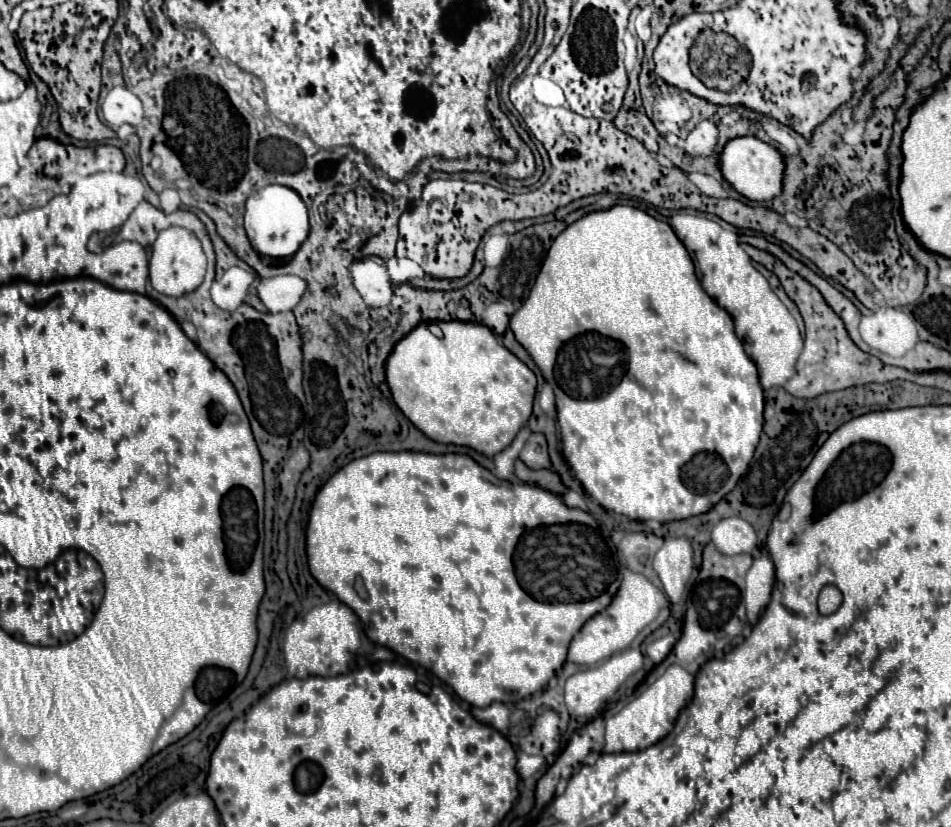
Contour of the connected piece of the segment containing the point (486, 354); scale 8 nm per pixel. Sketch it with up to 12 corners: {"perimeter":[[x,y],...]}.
{"perimeter":[[486,325],[414,327],[384,363],[432,441],[492,457],[536,375]]}

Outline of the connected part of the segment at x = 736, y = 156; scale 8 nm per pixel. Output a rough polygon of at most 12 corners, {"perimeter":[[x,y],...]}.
{"perimeter":[[758,137],[730,139],[718,167],[750,201],[782,191],[784,161]]}

